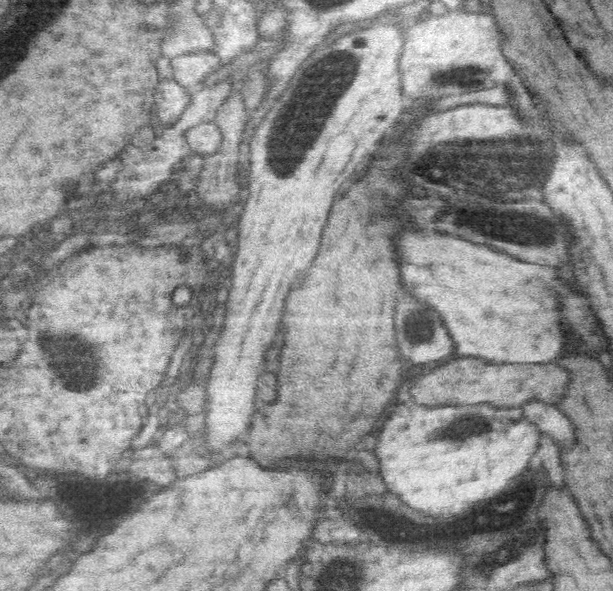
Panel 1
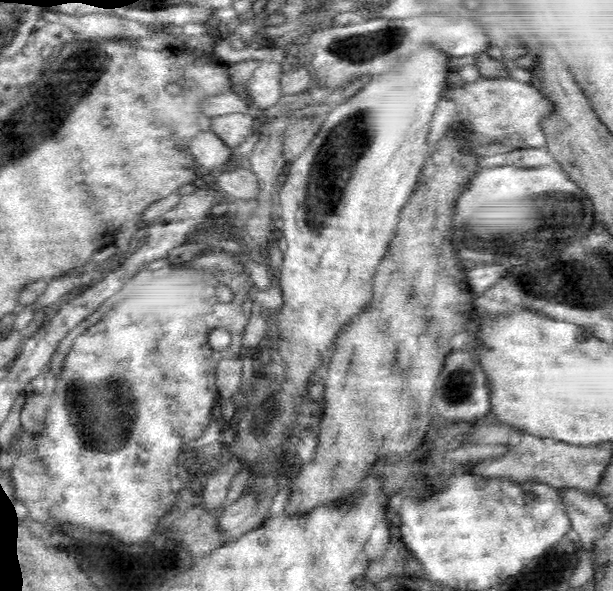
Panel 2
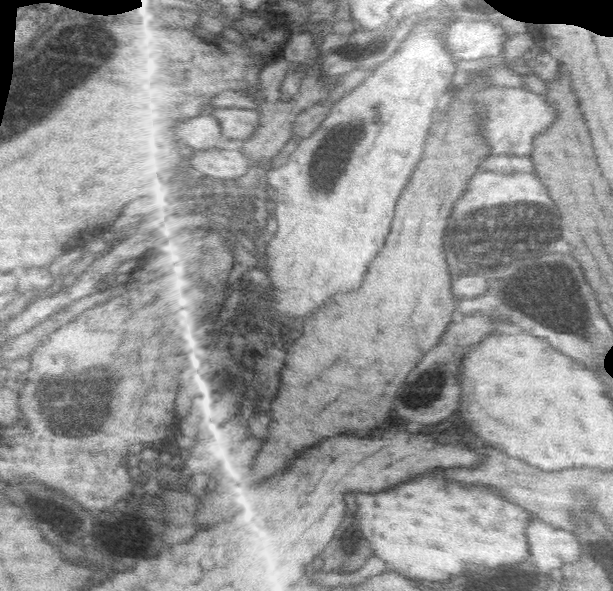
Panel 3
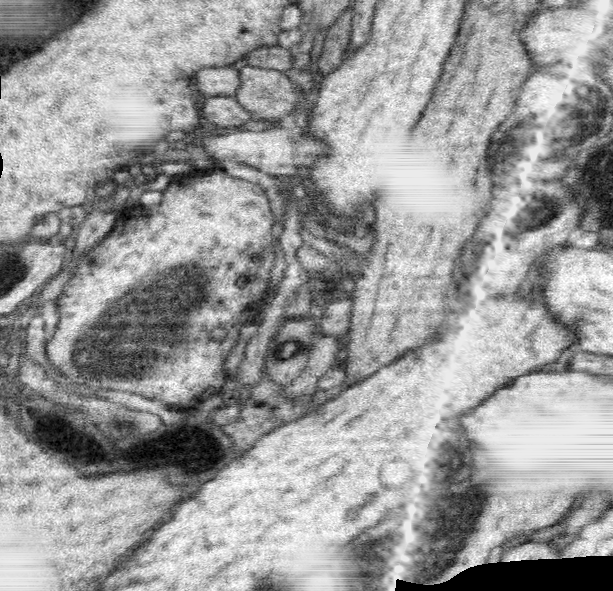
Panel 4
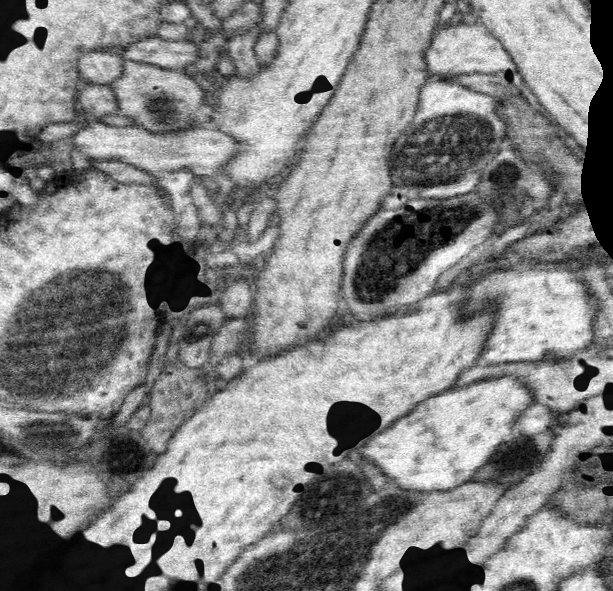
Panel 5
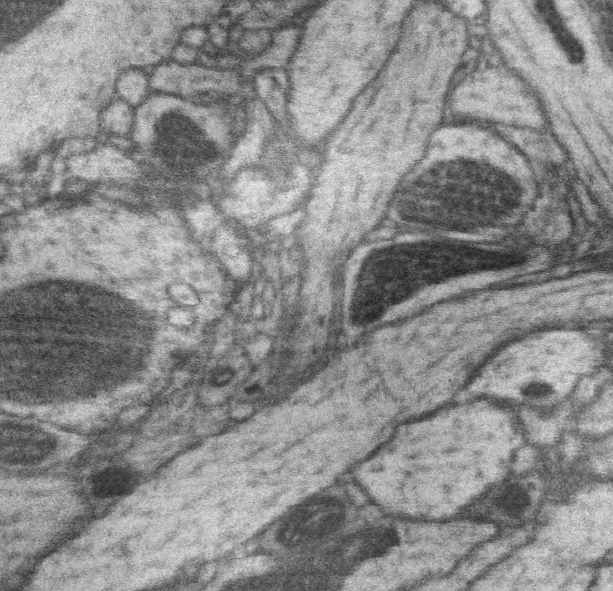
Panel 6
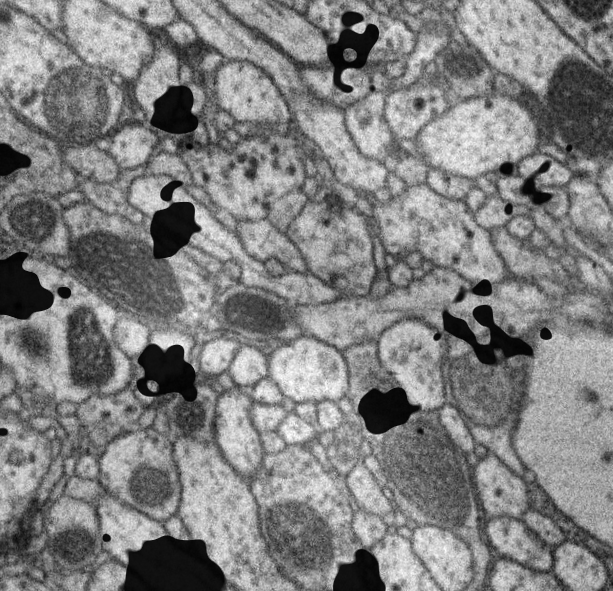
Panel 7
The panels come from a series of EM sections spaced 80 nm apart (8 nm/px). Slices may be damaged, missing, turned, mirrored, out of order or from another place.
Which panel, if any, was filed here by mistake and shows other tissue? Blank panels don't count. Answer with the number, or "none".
7

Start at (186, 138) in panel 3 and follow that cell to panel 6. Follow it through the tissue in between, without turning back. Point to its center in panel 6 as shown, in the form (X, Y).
(134, 87)

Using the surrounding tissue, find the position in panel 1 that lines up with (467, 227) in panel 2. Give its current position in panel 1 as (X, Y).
(437, 159)

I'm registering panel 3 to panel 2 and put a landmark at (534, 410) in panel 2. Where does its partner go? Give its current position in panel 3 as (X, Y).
(494, 422)

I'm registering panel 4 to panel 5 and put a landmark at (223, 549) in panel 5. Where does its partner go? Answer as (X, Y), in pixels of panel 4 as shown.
(335, 530)

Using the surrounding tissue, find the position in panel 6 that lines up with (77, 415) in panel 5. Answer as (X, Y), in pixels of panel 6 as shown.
(51, 422)

